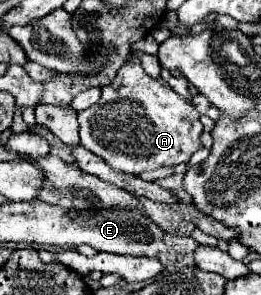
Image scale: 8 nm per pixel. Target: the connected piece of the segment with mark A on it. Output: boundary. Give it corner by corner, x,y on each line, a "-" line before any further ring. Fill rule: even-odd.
134,58
124,64
110,86
102,88
102,98
78,112
80,140
86,150
100,156
110,168
140,174
162,166
188,162
202,148
202,122
198,110
178,96
166,80
150,78

